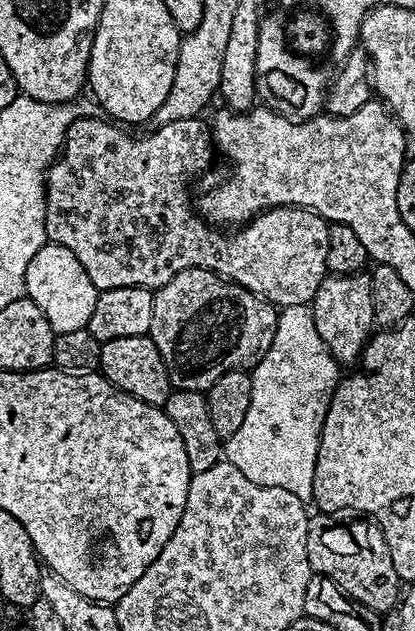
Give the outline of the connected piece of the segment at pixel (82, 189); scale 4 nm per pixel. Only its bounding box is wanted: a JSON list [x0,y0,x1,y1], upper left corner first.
[45,117,329,308]

